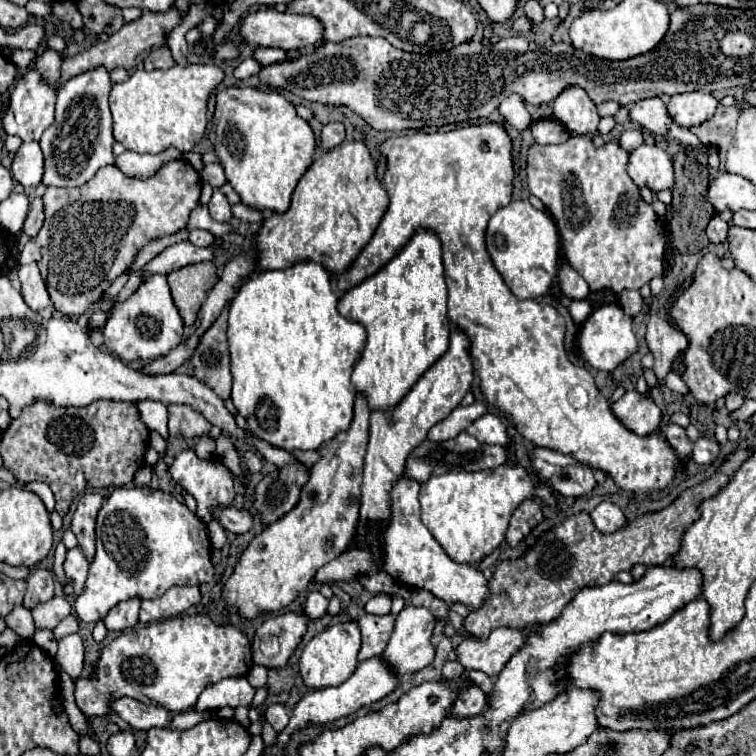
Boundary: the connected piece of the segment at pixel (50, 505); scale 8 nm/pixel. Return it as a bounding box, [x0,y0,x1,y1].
[26,481,54,513]

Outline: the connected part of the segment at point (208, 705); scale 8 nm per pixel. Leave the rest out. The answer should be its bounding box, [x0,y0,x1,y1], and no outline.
[196,677,254,711]

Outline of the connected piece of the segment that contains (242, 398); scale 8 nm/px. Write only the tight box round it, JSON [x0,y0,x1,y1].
[228,261,366,451]

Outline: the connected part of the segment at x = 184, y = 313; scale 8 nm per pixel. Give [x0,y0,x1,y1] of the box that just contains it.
[168,261,216,327]

